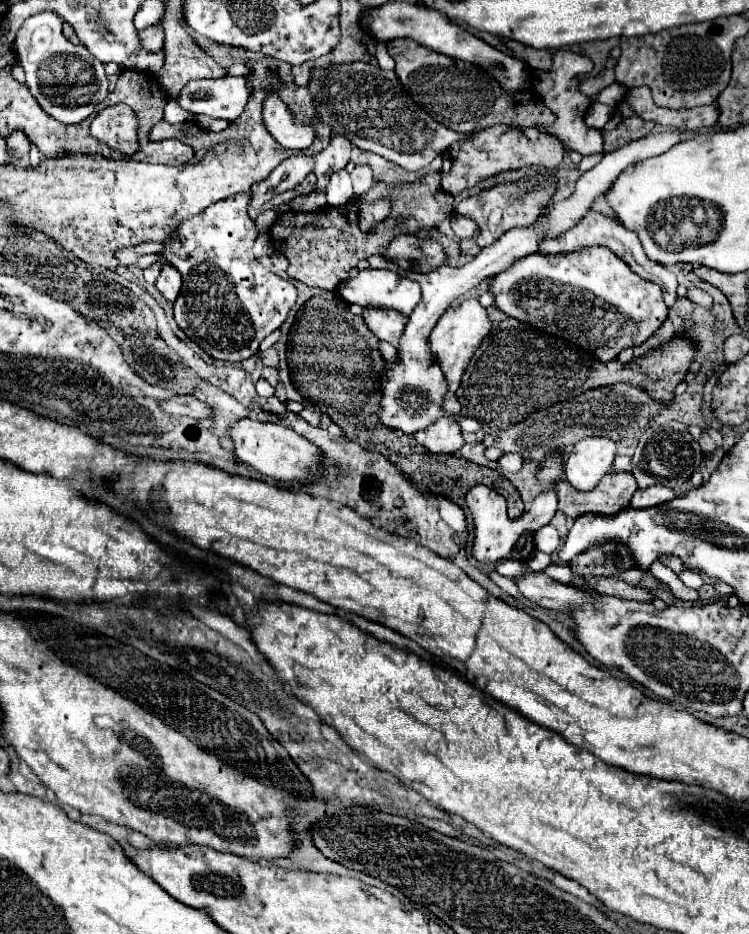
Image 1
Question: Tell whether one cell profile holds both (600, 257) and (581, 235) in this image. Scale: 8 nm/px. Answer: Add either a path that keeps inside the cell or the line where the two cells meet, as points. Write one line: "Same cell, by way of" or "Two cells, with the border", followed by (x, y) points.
Two cells, with the border (536, 252), (545, 255), (560, 255), (589, 247), (606, 247), (627, 263), (637, 275), (661, 287), (663, 299), (666, 303)

